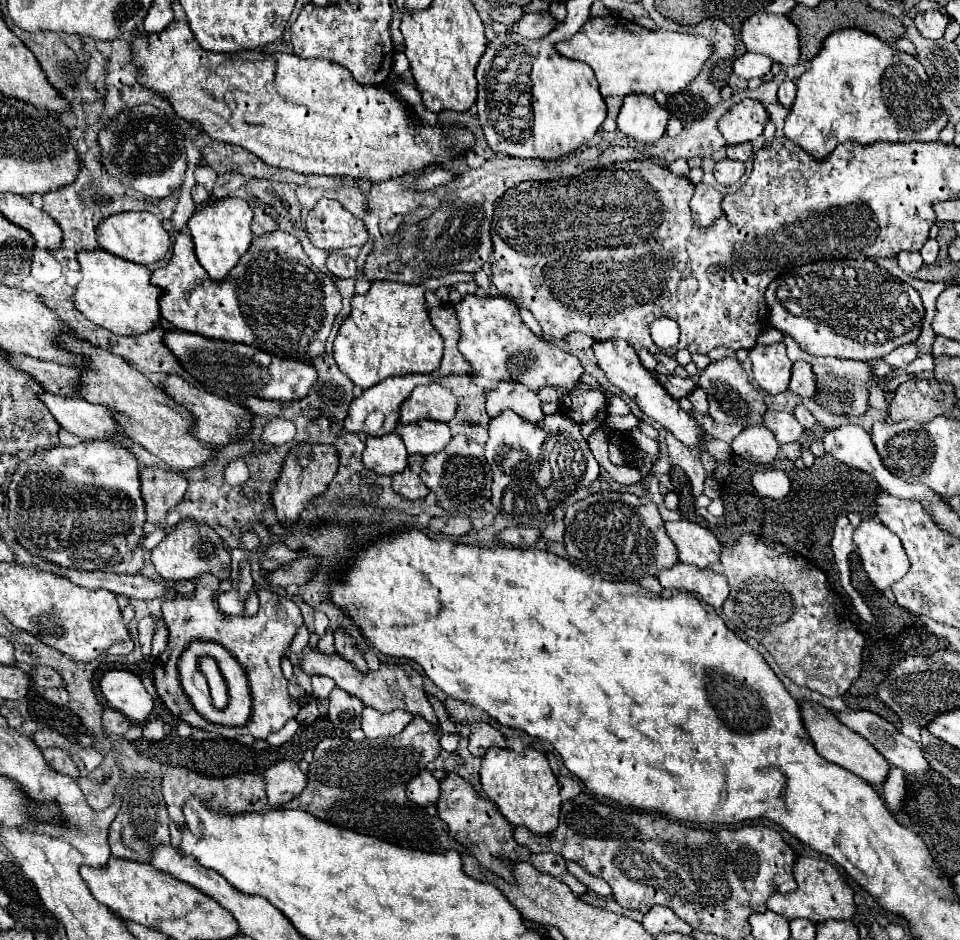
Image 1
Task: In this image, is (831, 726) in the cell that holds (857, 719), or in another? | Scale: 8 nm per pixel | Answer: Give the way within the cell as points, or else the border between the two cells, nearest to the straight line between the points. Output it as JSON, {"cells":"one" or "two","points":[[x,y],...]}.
{"cells":"two","points":[[833,712],[840,722],[843,722],[848,728],[851,728],[854,732],[860,734],[862,738],[868,740],[880,752]]}

